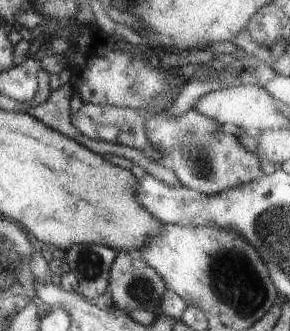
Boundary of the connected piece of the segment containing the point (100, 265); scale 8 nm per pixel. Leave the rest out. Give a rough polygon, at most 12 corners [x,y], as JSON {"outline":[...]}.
{"outline":[[71,245],[64,259],[86,300],[107,290],[118,249]]}

